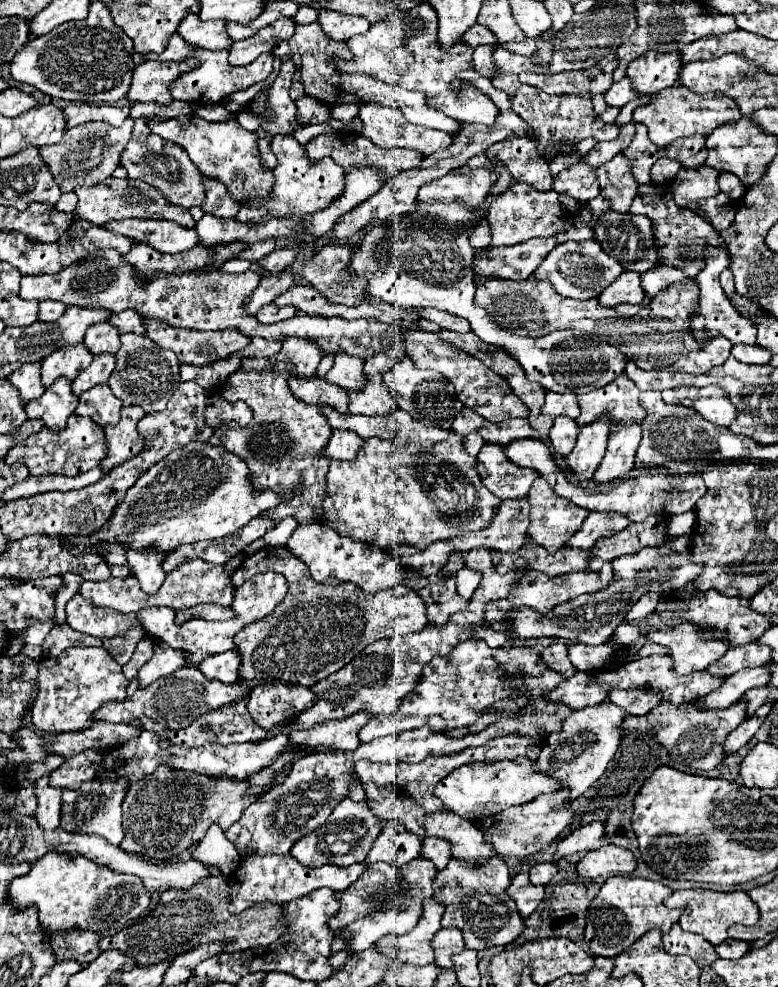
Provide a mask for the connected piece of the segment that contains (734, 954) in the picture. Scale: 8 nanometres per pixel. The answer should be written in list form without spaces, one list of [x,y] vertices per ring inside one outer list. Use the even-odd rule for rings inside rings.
[[[728,937],[724,943],[716,945],[716,953],[722,959],[740,959],[750,949],[752,949],[750,941],[740,941],[740,939],[732,939],[732,937]]]

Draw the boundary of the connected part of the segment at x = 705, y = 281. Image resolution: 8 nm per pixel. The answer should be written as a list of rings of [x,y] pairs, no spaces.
[[[724,245],[718,247],[706,247],[704,249],[704,269],[698,273],[696,283],[700,287],[700,307],[698,307],[698,315],[692,321],[692,331],[696,341],[704,341],[706,337],[714,337],[714,335],[724,335],[732,345],[736,343],[756,343],[756,327],[752,323],[748,323],[748,319],[744,319],[736,307],[732,307],[730,299],[724,295],[718,275],[722,269],[726,269],[730,263],[730,255],[728,249]]]

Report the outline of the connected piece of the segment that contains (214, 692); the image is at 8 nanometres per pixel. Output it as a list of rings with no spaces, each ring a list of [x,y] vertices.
[[[186,665],[186,667],[180,667],[176,673],[164,677],[164,679],[158,679],[144,689],[138,689],[130,699],[104,703],[104,707],[100,707],[100,711],[96,711],[94,717],[100,721],[124,723],[124,721],[146,715],[168,729],[184,729],[200,715],[204,715],[216,707],[224,707],[224,703],[232,703],[234,699],[248,697],[250,691],[252,691],[252,683],[248,683],[248,681],[238,679],[236,683],[218,683],[218,681],[206,679],[200,669]]]

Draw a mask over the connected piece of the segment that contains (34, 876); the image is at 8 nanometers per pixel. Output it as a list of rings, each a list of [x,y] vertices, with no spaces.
[[[52,853],[38,859],[30,873],[16,877],[10,883],[8,897],[16,907],[36,905],[40,913],[40,923],[48,933],[78,927],[92,929],[98,933],[114,933],[124,929],[130,921],[138,919],[140,913],[148,907],[150,897],[144,889],[144,883],[136,879],[136,875],[124,875],[112,871],[110,867],[98,865],[92,859],[84,859],[84,855],[76,855],[76,859],[68,859],[68,855]]]

